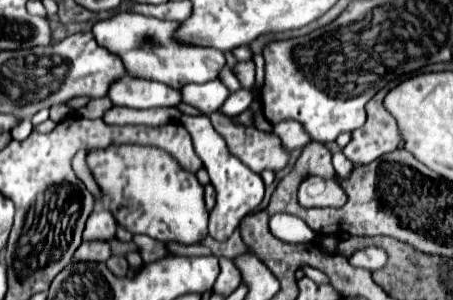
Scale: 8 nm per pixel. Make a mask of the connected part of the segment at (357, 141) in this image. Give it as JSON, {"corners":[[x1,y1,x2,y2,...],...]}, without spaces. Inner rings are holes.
{"corners":[[379,91,367,105,367,121,361,129,351,133,341,133,335,143,339,147,345,147,345,155,355,163,355,165,363,165,363,163,371,163,377,157,391,153,393,149,397,149,399,143,399,135,397,135,397,125,393,123,393,117,381,107,381,99,383,99,383,91]]}

